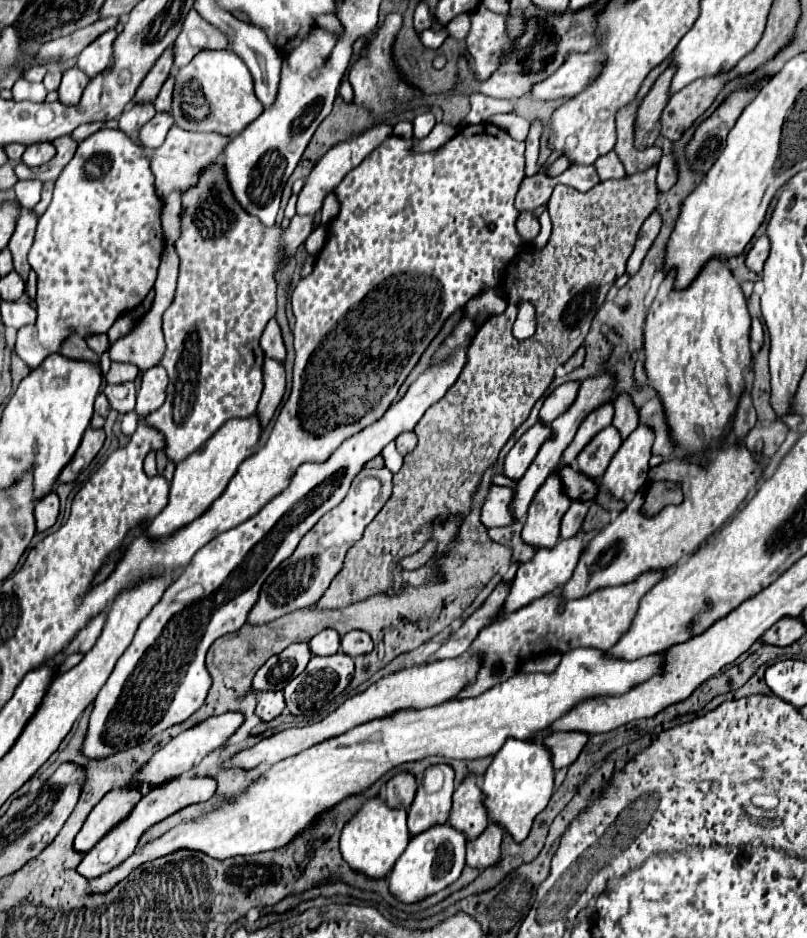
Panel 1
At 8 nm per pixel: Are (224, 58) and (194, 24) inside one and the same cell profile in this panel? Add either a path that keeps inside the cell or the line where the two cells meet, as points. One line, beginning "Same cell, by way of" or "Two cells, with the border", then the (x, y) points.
Two cells, with the border (175, 69), (188, 65), (193, 60), (193, 57), (203, 49), (229, 48)

